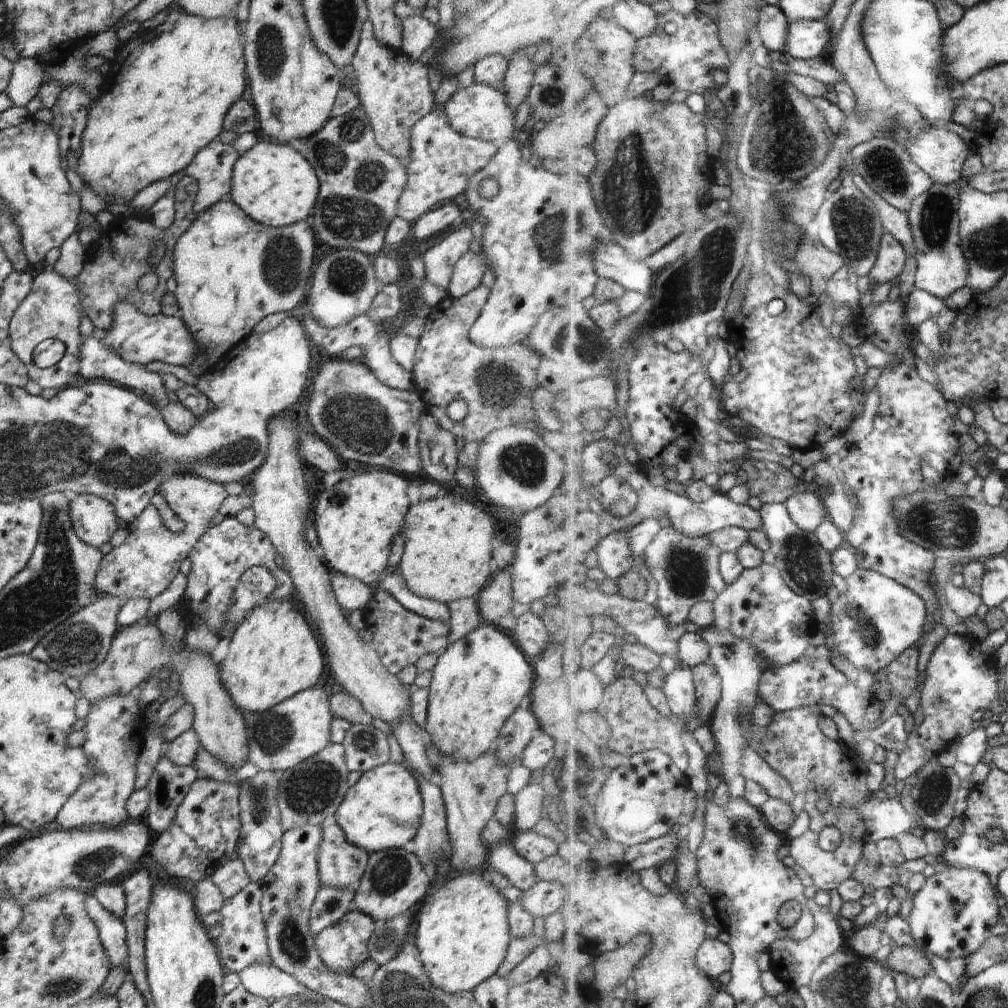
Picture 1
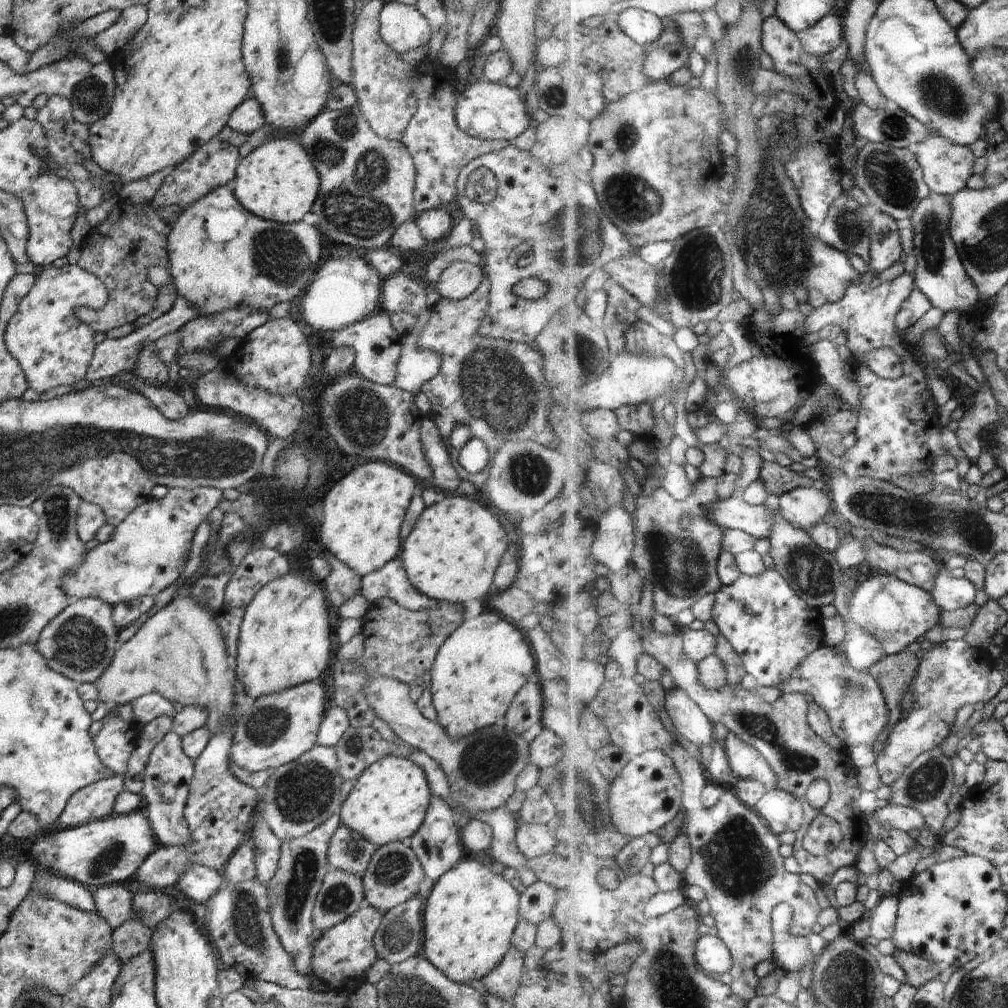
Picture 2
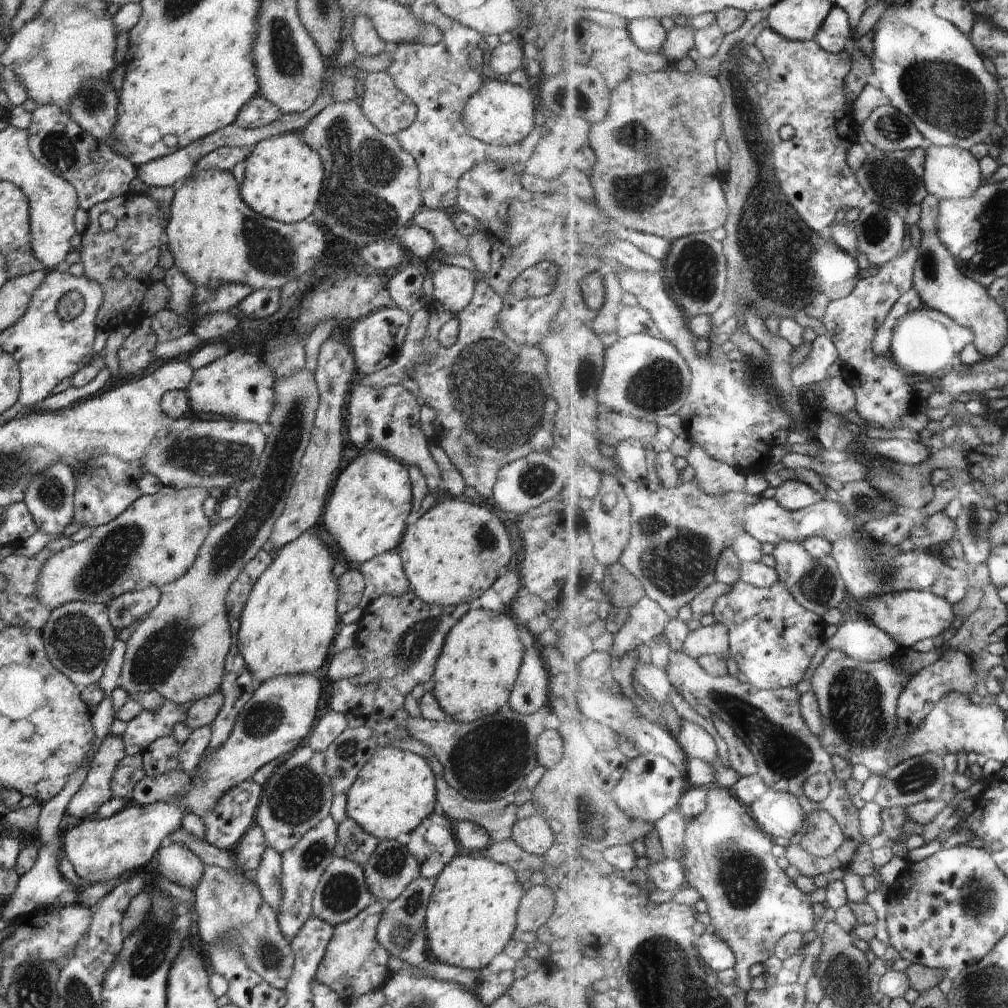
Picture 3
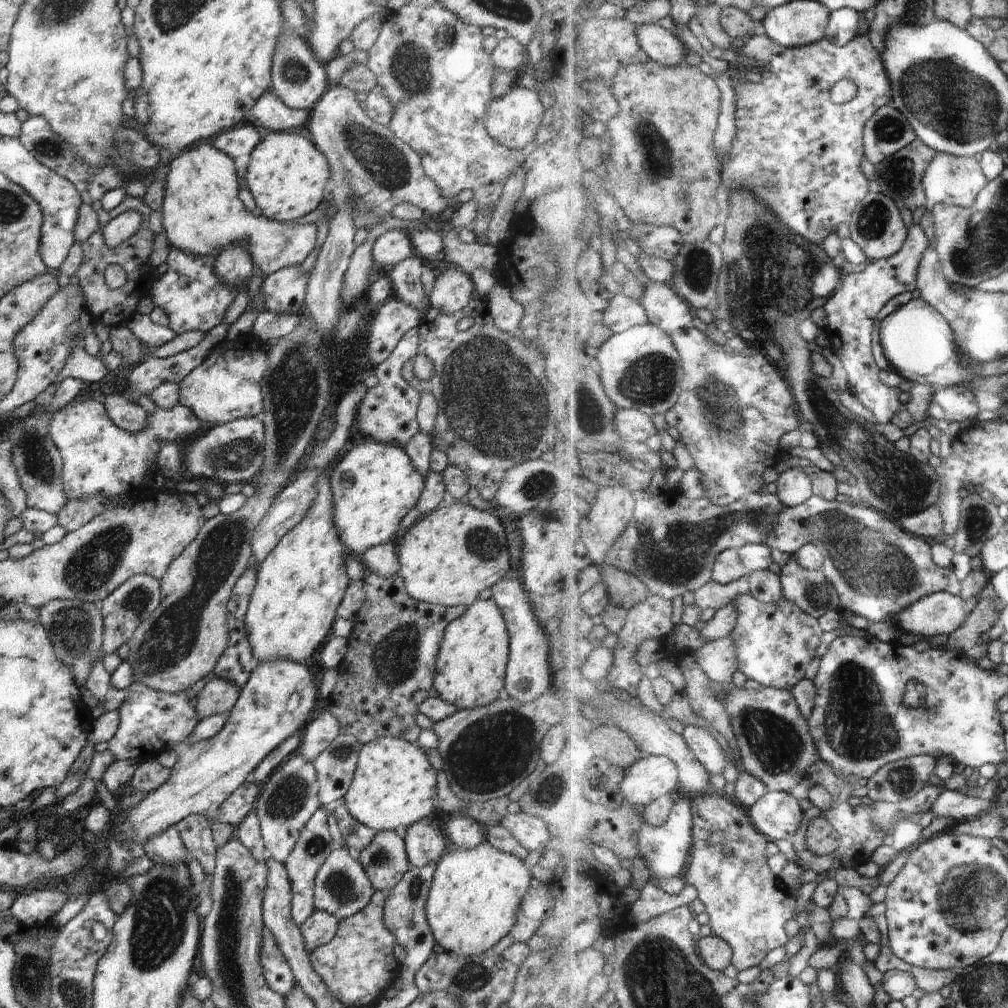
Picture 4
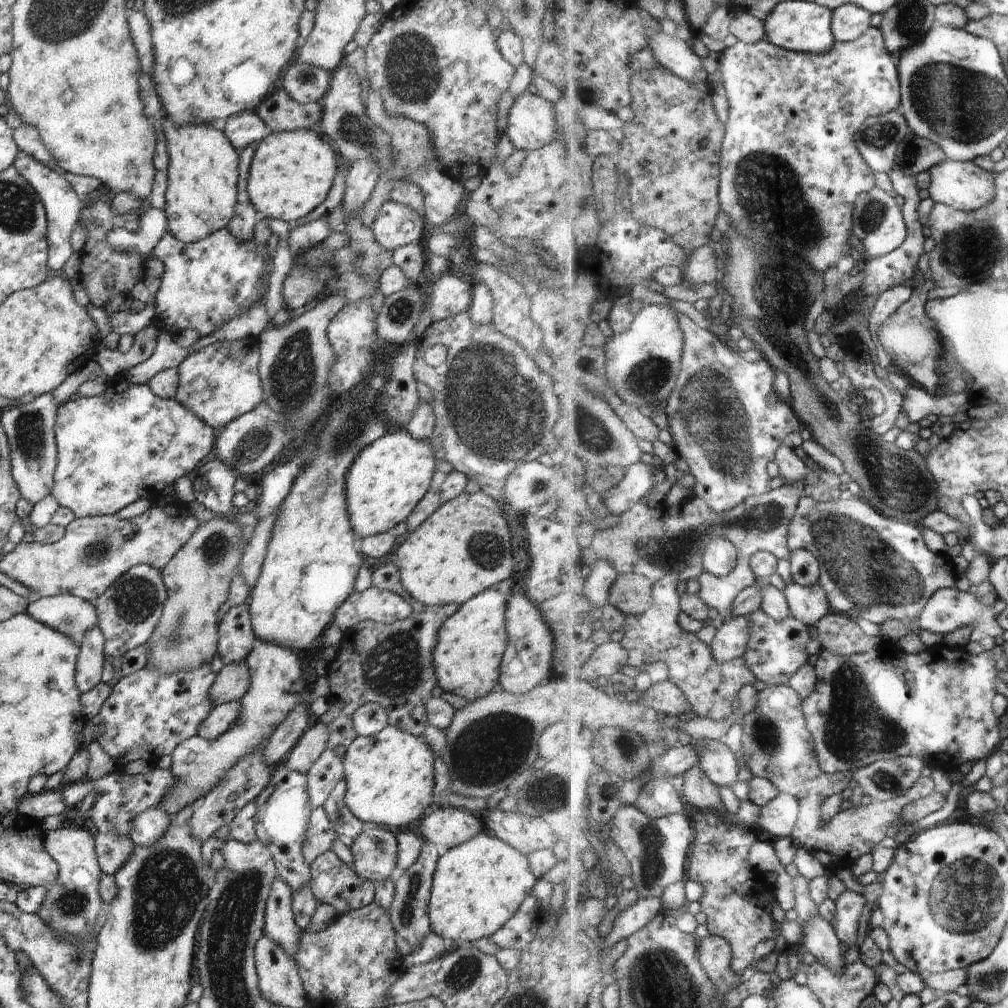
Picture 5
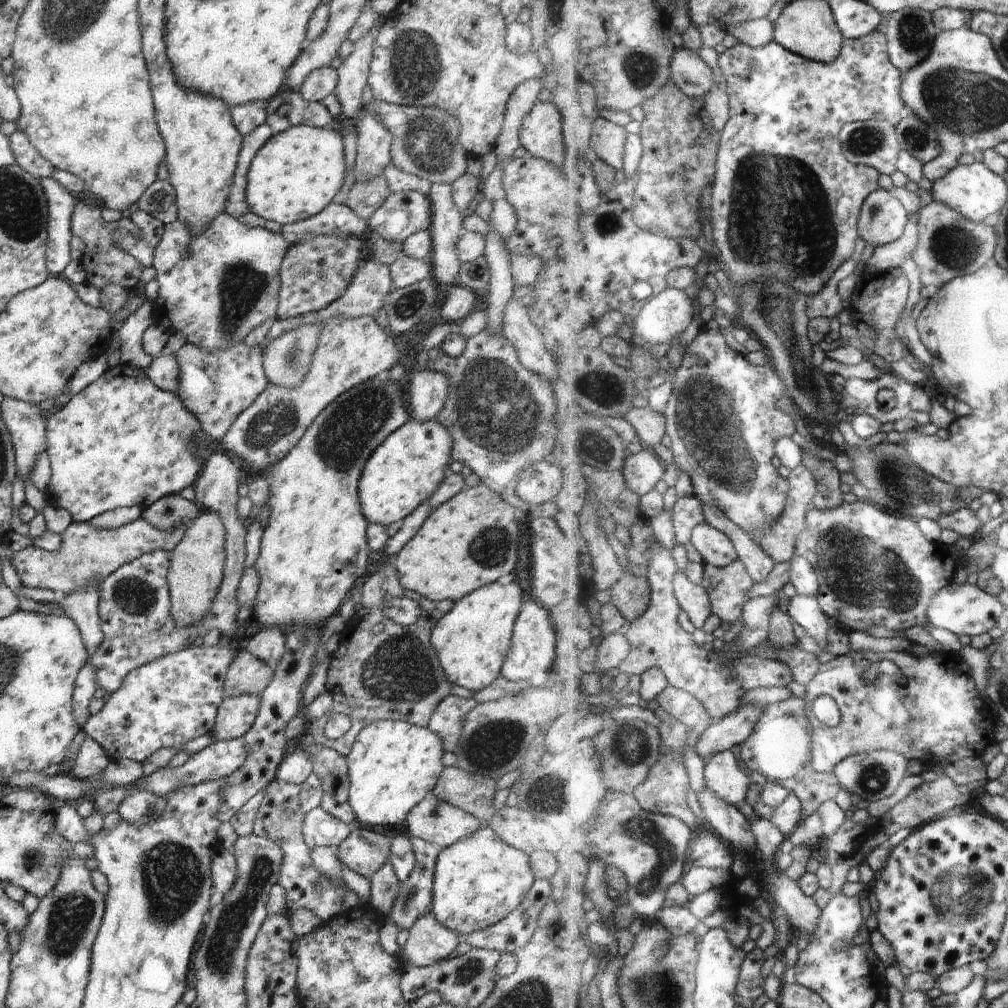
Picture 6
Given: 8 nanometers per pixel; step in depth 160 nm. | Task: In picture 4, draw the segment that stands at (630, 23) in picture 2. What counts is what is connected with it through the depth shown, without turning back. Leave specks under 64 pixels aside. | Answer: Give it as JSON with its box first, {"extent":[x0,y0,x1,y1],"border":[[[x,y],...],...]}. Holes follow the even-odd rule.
{"extent":[639,23,689,67],"border":[[[647,23],[639,28],[640,42],[649,57],[667,67],[684,62],[689,49],[682,39],[658,23]]]}

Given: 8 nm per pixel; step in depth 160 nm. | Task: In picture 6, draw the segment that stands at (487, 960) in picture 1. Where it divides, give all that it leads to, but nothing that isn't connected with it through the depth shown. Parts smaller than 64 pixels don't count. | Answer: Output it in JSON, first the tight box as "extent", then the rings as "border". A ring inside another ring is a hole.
{"extent":[431,826,535,938],"border":[[[489,826],[481,827],[438,853],[431,912],[462,938],[505,919],[527,897],[535,880],[527,854],[500,840]]]}

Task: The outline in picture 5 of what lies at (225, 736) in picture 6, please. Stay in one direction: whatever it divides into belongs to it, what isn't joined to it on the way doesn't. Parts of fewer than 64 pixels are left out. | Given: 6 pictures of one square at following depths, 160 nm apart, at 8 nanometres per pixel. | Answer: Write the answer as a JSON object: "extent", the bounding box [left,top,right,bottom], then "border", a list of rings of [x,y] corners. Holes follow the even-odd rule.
{"extent":[197,701,240,741],"border":[[[236,701],[214,706],[198,727],[197,734],[205,738],[206,741],[218,738],[238,720],[240,709],[240,703]]]}

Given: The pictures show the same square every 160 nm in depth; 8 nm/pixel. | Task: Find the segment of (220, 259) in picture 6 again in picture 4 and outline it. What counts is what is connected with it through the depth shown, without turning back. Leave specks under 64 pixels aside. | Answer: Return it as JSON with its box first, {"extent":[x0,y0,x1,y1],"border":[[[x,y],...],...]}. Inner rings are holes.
{"extent":[150,246,236,335],"border":[[[169,246],[170,251],[166,264],[168,264],[167,272],[164,273],[151,286],[150,296],[153,298],[156,307],[160,307],[168,315],[169,327],[178,335],[188,330],[199,330],[200,332],[210,332],[210,330],[217,330],[222,327],[224,314],[228,306],[233,302],[236,293],[233,287],[224,285],[220,279],[216,279],[215,270],[213,269],[215,263],[215,256],[193,255]]]}

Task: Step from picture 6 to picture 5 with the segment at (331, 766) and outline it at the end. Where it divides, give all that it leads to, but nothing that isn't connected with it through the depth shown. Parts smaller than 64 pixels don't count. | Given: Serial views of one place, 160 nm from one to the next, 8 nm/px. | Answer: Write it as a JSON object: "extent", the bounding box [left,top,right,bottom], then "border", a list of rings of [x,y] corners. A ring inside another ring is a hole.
{"extent":[323,779,370,842],"border":[[[342,779],[329,794],[323,807],[335,832],[340,838],[349,842],[366,831],[370,825],[356,818],[346,806],[346,789],[345,779]]]}

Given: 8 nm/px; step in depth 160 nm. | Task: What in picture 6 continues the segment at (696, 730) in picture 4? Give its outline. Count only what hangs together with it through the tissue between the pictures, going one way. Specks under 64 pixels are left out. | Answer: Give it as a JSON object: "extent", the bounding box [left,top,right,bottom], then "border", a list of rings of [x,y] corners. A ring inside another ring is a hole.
{"extent":[706,750,752,804],"border":[[[726,750],[716,754],[706,768],[706,784],[726,800],[728,804],[740,804],[746,800],[752,778],[746,774],[748,770],[740,768],[738,756],[734,750]]]}

